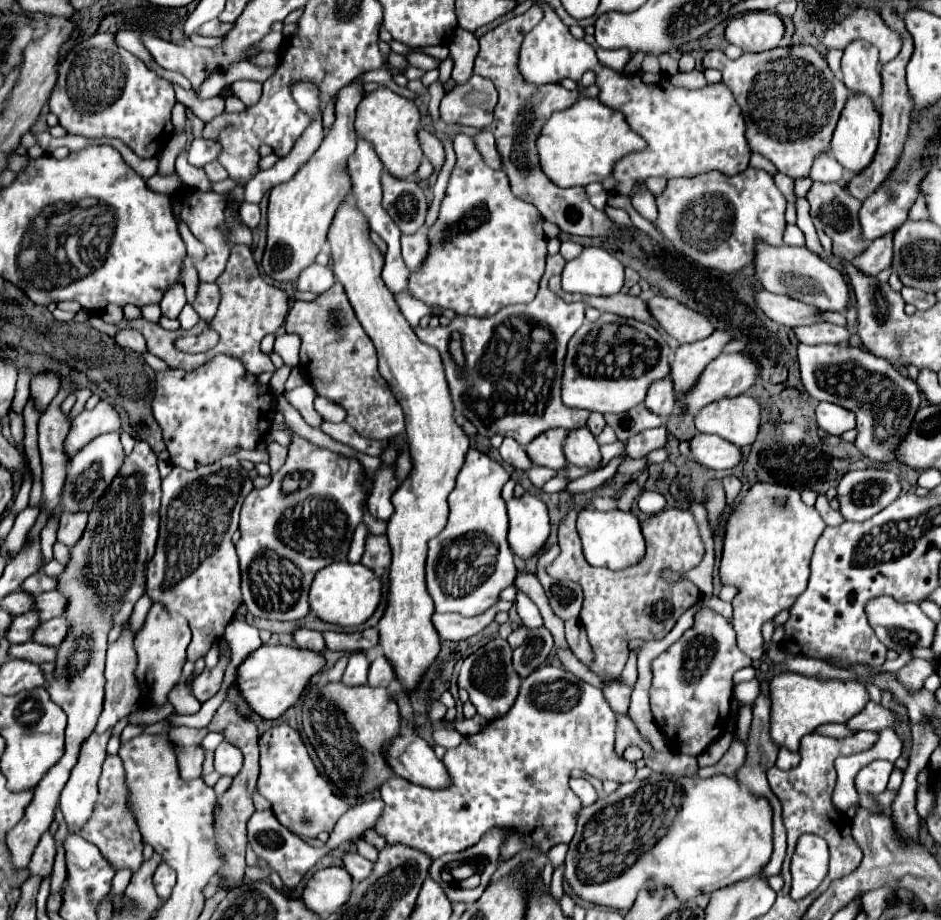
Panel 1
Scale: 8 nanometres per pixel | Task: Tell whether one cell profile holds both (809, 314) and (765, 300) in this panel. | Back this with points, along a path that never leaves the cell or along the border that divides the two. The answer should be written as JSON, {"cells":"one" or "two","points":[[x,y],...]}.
{"cells":"one","points":[[787,307]]}

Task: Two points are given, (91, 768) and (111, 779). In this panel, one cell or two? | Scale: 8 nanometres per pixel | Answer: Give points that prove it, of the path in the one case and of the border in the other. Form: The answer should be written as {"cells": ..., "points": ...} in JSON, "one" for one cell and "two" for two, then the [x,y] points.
{"cells":"two","points":[[79,833],[82,827],[90,820],[95,802],[98,800],[98,783],[102,776],[102,766],[107,755]]}

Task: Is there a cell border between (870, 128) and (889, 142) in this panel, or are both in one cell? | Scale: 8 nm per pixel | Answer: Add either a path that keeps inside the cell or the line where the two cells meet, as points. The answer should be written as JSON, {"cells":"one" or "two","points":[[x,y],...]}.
{"cells":"two","points":[[848,177],[862,173],[874,160],[881,133],[880,112]]}

